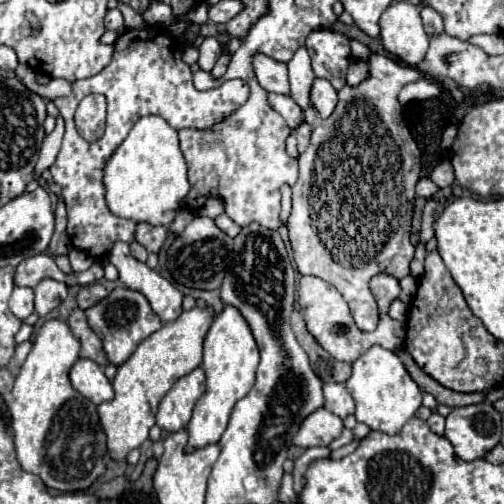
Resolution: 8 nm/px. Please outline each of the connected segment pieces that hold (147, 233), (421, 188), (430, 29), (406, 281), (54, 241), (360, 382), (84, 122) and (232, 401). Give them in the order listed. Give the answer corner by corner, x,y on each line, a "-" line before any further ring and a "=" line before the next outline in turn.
138,223
136,227
136,241
146,247
148,253
158,253
166,241
166,229
154,227
148,223
=
420,179
418,181
418,185
416,185
416,195
418,197
426,197
426,199
430,199
434,193
438,191
438,187
432,183
432,179
=
420,5
420,17
422,17
424,29
426,29
428,35
434,35
434,33
442,33
442,31
444,31
440,13
434,11
432,7
428,7
428,5
=
404,277
402,281
400,281
400,287
402,287
402,291
400,291
400,301
404,301
404,303
410,303
412,301
412,297
414,297
414,293
416,293
416,279
414,277
=
57,197
57,207
55,210
55,231
51,238
49,247
53,256
68,254
71,250
70,239
66,233
67,212
64,199
=
374,345
362,357
352,363
352,375
346,381
346,389
356,403
354,417
360,423
366,423
374,431
382,431
386,435
396,435
404,427
404,423
416,413
422,405
422,391
406,373
400,357
394,351
386,351
380,345
=
88,95
76,109
76,129
86,141
98,141
104,133
106,99
102,95
=
226,307
220,315
216,315
206,339
204,339
204,361
202,369
206,371
206,391
204,395
196,401
192,419
186,427
188,431
188,443
186,443
186,453
192,453
196,449
202,449
206,445
218,443
220,435
224,433
230,413
242,397
250,393
254,387
254,373
260,361
260,353
256,347
256,341
250,333
250,327
246,325
246,319
238,313
234,307

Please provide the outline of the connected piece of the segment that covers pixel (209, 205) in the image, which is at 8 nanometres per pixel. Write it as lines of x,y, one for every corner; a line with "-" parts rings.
210,197
210,199
206,201
206,205
204,205
198,213
214,219
214,217
218,217
218,215
222,215
222,213
224,213
224,205
222,205
222,201
218,201
218,199
212,199
212,197

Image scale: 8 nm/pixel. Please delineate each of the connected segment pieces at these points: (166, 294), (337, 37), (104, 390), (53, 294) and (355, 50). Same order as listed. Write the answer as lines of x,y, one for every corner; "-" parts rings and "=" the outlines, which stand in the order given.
118,241
118,245
114,245
108,255
108,261
118,269
120,281
124,281
128,289
140,291
148,299
152,311
164,323
178,319
182,313
182,293
170,281
152,271
146,263
134,259
130,255
128,243
=
312,31
306,37
308,53
312,57
312,69
316,77
328,79
334,89
346,85
348,67
348,37
336,31
=
78,359
74,363
74,367
70,369
70,383
94,405
100,405
114,397
112,383
106,379
104,369
90,359
=
42,279
34,287
34,295
36,295
36,313
44,317
66,299
68,285
62,281
54,281
54,279
=
350,39
349,41
350,47
351,47
351,55
356,59
361,60
367,60
371,51
370,49
362,44
359,41
356,41
354,39

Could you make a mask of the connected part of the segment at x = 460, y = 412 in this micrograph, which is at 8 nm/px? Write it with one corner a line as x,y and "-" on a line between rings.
490,401
456,407
446,417
444,437
464,461
484,457
500,443
500,413

